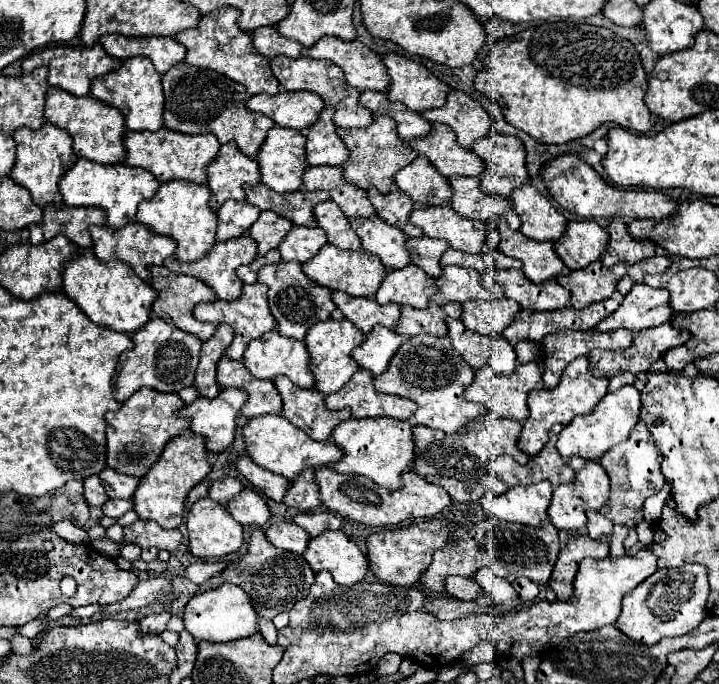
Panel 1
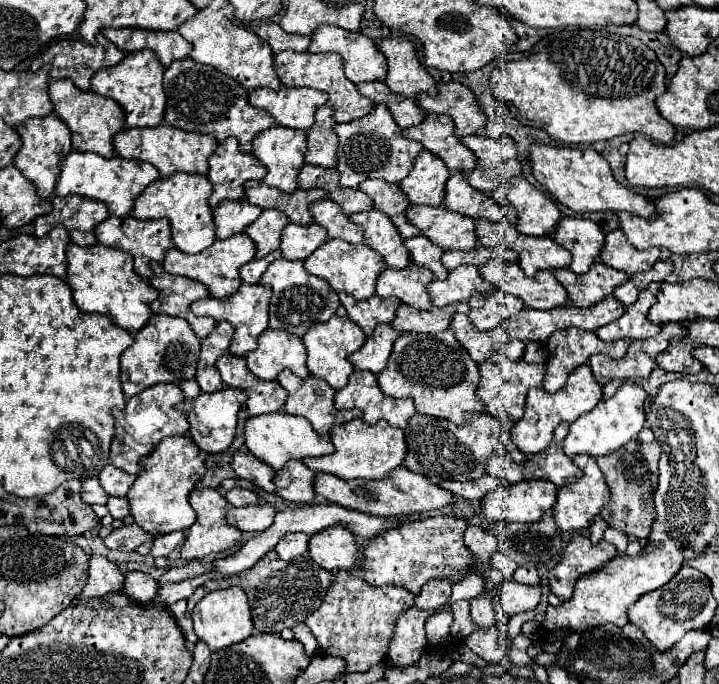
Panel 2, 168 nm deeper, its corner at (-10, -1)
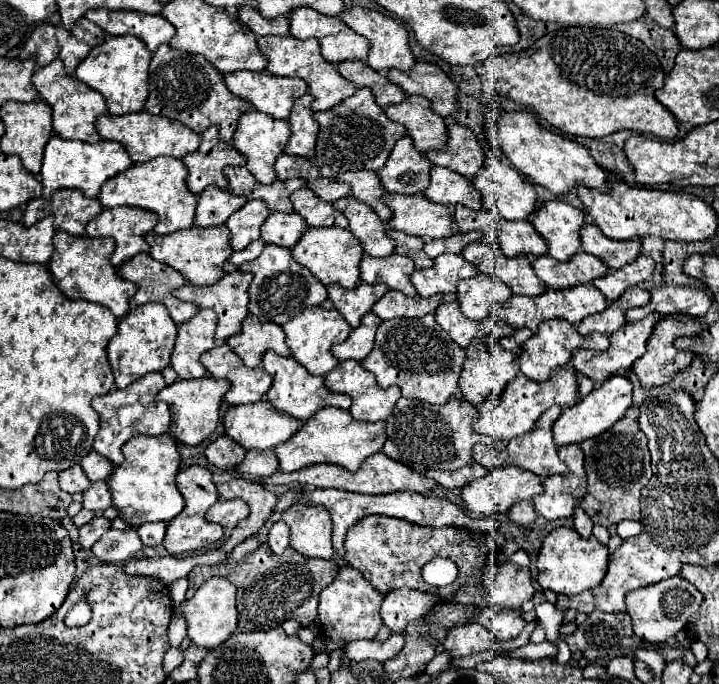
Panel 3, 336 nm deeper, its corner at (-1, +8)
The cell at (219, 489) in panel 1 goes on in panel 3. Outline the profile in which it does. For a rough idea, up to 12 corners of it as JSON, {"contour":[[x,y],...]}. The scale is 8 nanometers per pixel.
{"contour":[[232,479],[218,485],[222,499],[242,499],[250,517],[220,547],[232,551],[256,533],[276,495],[262,483]]}

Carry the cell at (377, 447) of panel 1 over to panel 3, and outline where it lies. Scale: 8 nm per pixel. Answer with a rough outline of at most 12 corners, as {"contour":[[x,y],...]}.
{"contour":[[324,407],[274,449],[278,469],[358,469],[386,441],[384,421]]}

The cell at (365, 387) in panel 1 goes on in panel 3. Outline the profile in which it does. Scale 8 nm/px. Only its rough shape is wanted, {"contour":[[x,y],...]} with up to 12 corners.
{"contour":[[340,361],[326,387],[352,397],[358,421],[384,421],[400,389],[378,387],[358,361]]}

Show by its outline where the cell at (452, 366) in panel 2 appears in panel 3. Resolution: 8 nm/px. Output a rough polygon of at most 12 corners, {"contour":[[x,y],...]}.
{"contour":[[434,315],[382,321],[362,365],[402,397],[460,397],[464,349]]}

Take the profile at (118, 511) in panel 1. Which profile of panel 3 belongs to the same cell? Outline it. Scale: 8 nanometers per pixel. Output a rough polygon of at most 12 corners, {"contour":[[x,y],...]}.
{"contour":[[104,481],[92,483],[80,501],[90,511],[110,507]]}

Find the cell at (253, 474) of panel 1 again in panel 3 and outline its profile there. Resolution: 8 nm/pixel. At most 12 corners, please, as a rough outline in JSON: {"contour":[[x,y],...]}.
{"contour":[[222,435],[208,443],[204,455],[210,465],[230,471],[246,449]]}

